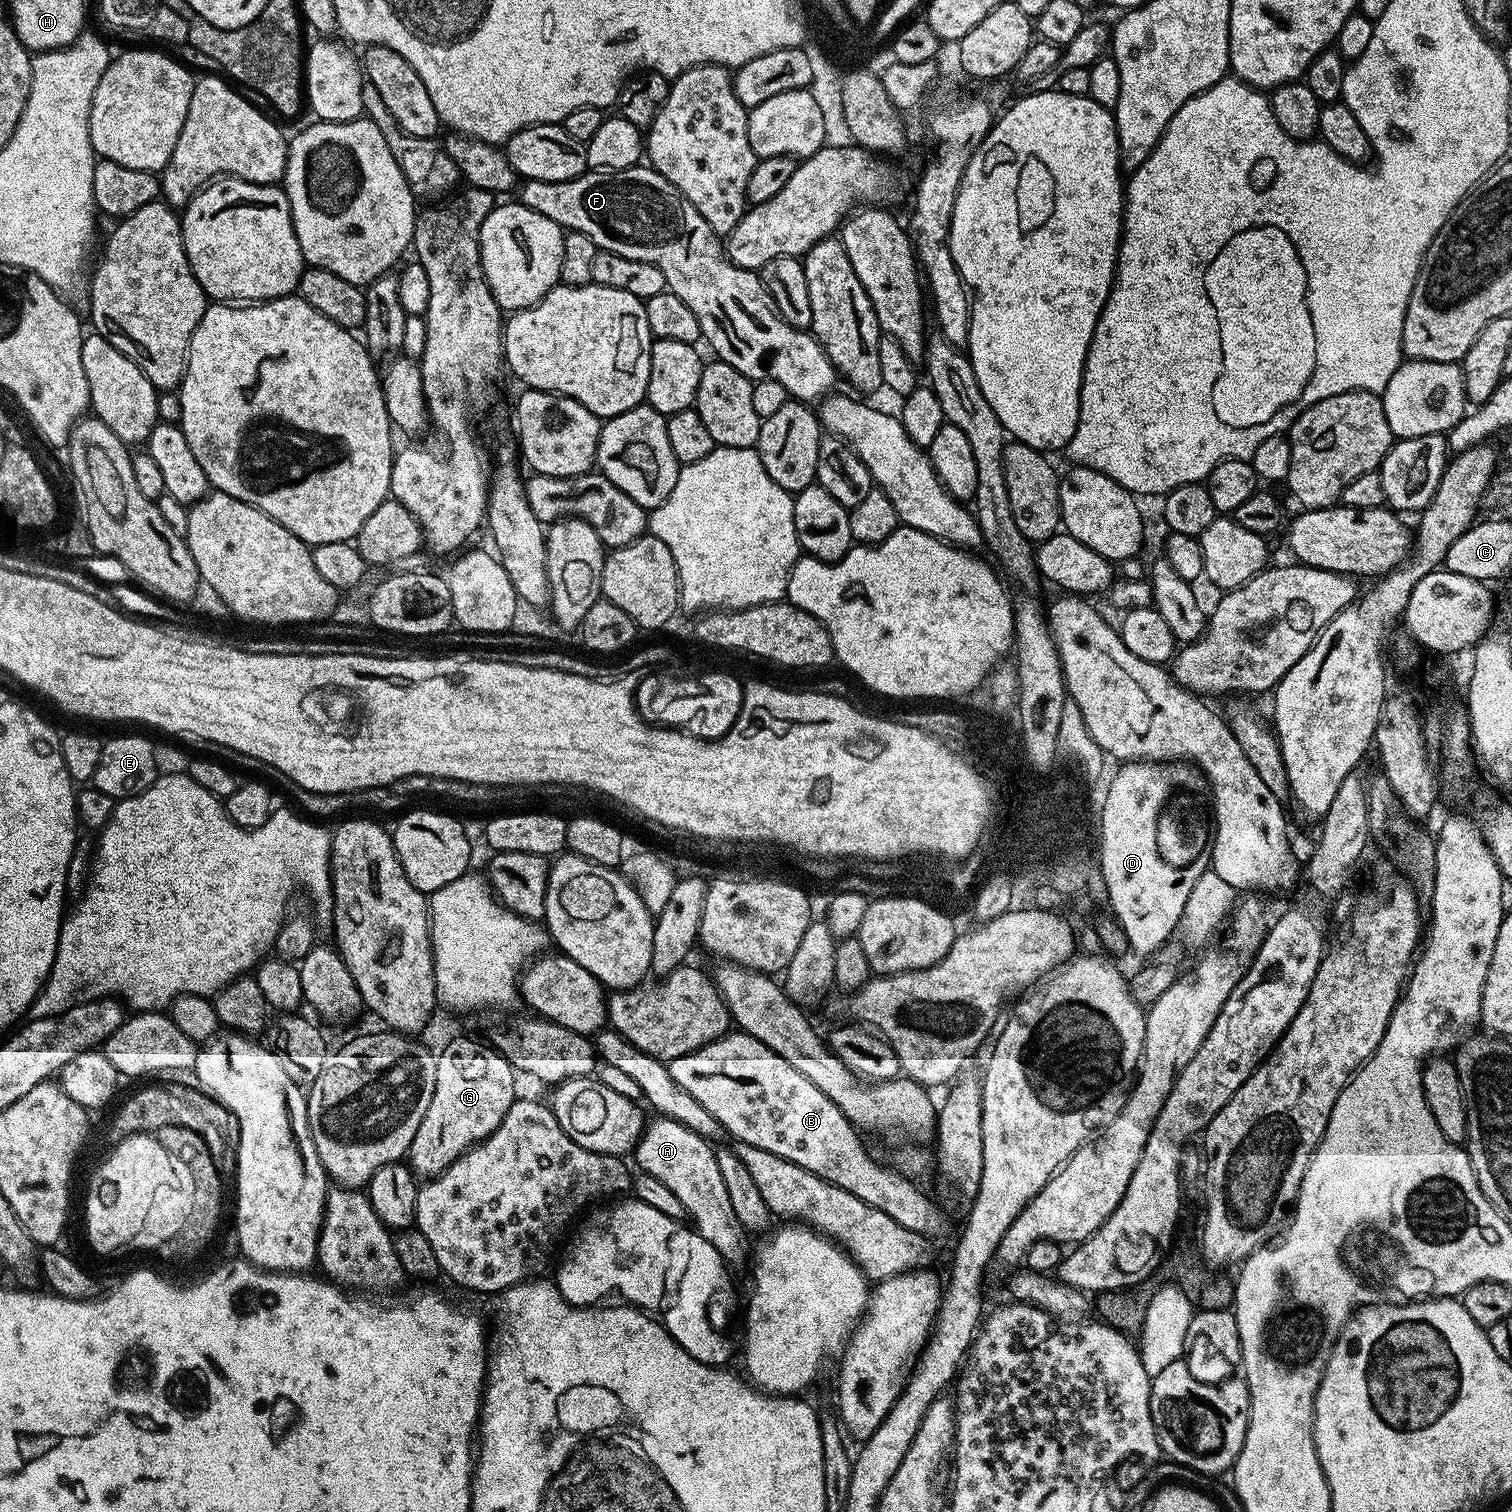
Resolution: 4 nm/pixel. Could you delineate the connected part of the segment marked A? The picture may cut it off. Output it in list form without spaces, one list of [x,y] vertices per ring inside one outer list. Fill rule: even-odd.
[[[657,1115],[649,1119],[644,1126],[644,1135],[634,1149],[634,1157],[640,1163],[639,1171],[646,1175],[653,1176],[662,1182],[682,1202],[687,1212],[687,1219],[692,1219],[691,1223],[697,1234],[701,1235],[711,1246],[718,1250],[723,1261],[729,1265],[744,1264],[747,1265],[750,1260],[750,1248],[748,1252],[749,1233],[738,1222],[738,1214],[734,1214],[734,1206],[730,1202],[730,1197],[726,1191],[726,1186],[722,1182],[722,1173],[718,1171],[718,1158],[716,1157],[716,1148],[703,1136],[694,1134],[694,1130],[686,1130],[682,1122],[674,1122],[670,1118]]]

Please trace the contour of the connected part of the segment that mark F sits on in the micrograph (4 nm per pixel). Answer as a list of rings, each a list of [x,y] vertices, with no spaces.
[[[637,166],[627,168],[626,170],[618,170],[617,172],[606,172],[603,170],[589,170],[583,176],[574,178],[573,180],[563,180],[562,182],[542,182],[541,180],[524,180],[519,185],[518,193],[519,203],[525,204],[530,210],[538,210],[538,214],[546,214],[546,218],[550,218],[550,222],[559,224],[561,228],[570,232],[581,232],[586,234],[595,242],[597,249],[613,252],[614,254],[622,254],[622,258],[634,258],[638,262],[650,262],[654,266],[658,266],[658,270],[662,270],[664,282],[667,291],[672,292],[678,298],[682,298],[682,302],[686,302],[686,306],[690,306],[690,310],[694,310],[694,318],[698,318],[698,326],[700,327],[700,335],[713,348],[715,359],[726,362],[730,366],[734,366],[734,370],[738,370],[747,380],[759,382],[759,380],[769,380],[770,383],[780,383],[782,387],[788,391],[787,395],[793,400],[801,402],[819,402],[833,391],[832,388],[838,381],[838,373],[836,367],[830,362],[830,358],[822,350],[822,346],[817,342],[811,331],[795,328],[788,325],[780,316],[779,310],[776,308],[775,300],[768,293],[767,286],[761,277],[757,275],[751,268],[740,268],[731,258],[728,257],[725,245],[722,243],[721,237],[713,232],[711,226],[706,222],[706,218],[702,218],[702,214],[698,214],[698,210],[692,205],[679,190],[665,178],[661,172],[656,171],[651,166]]]

